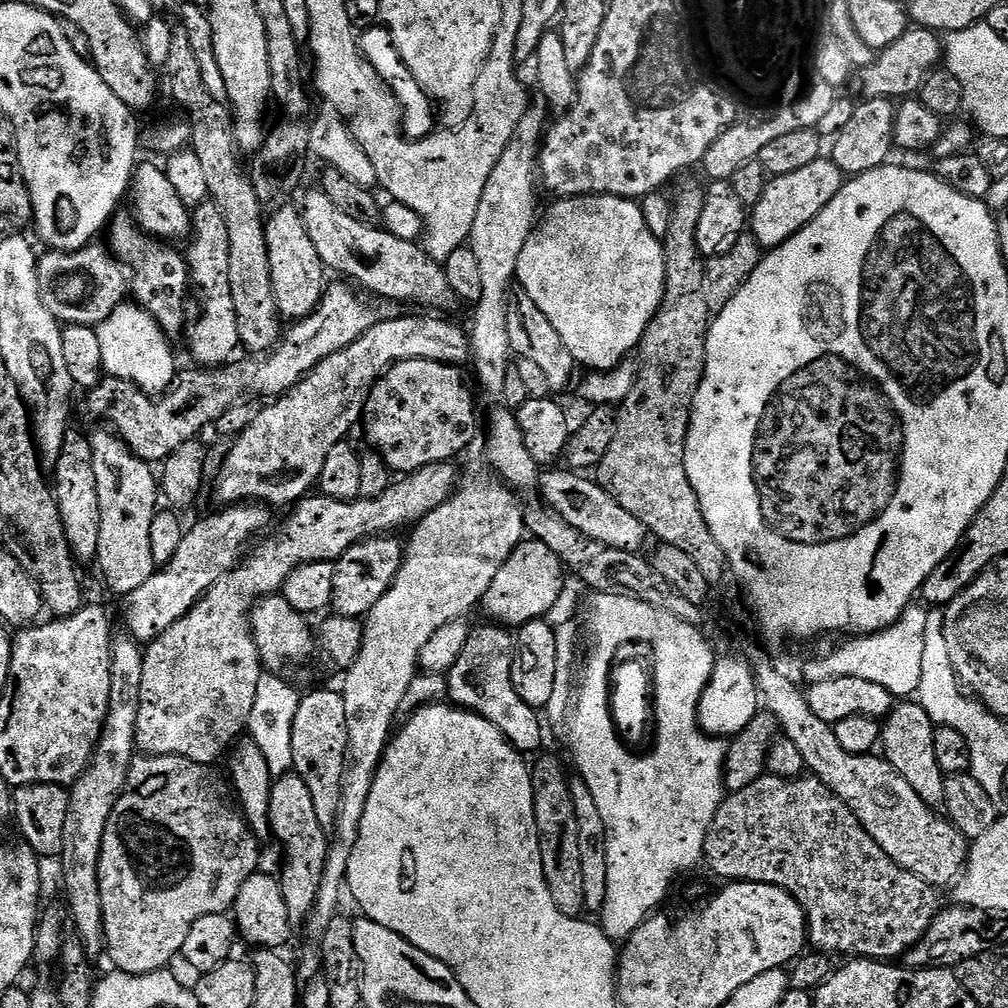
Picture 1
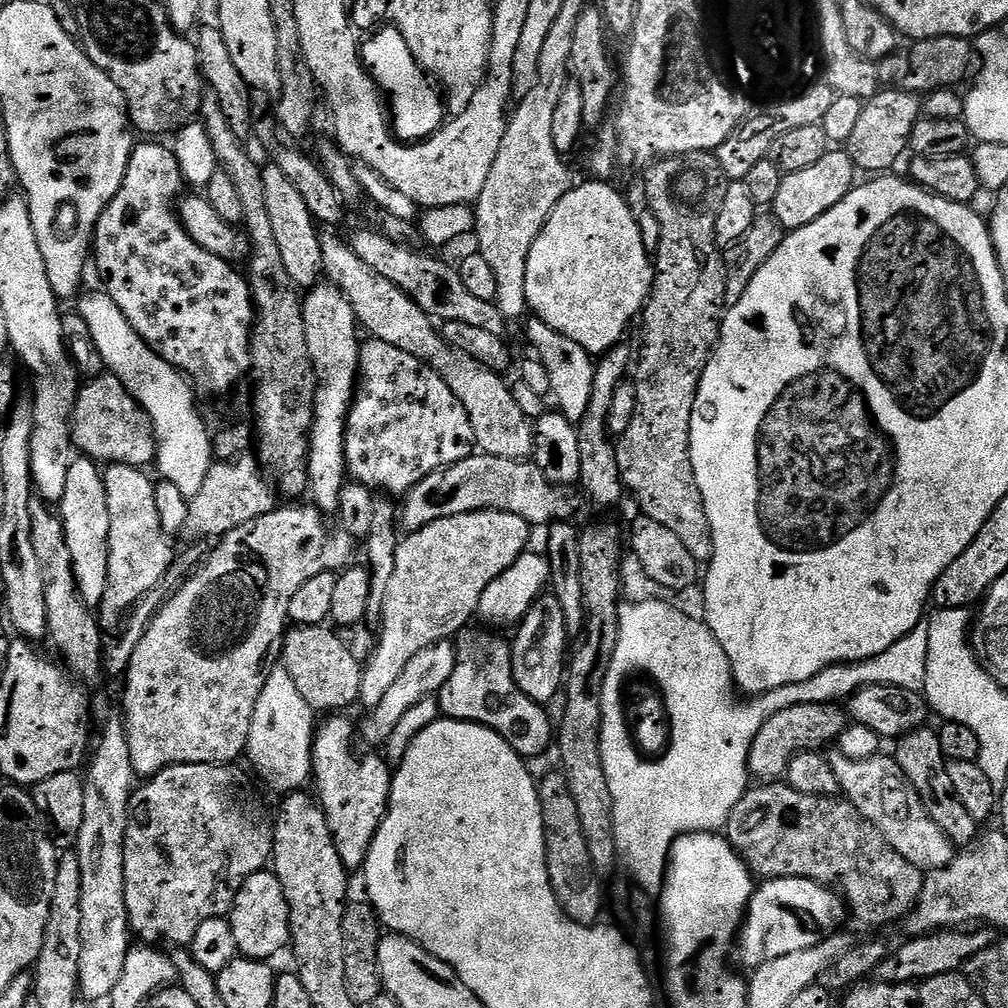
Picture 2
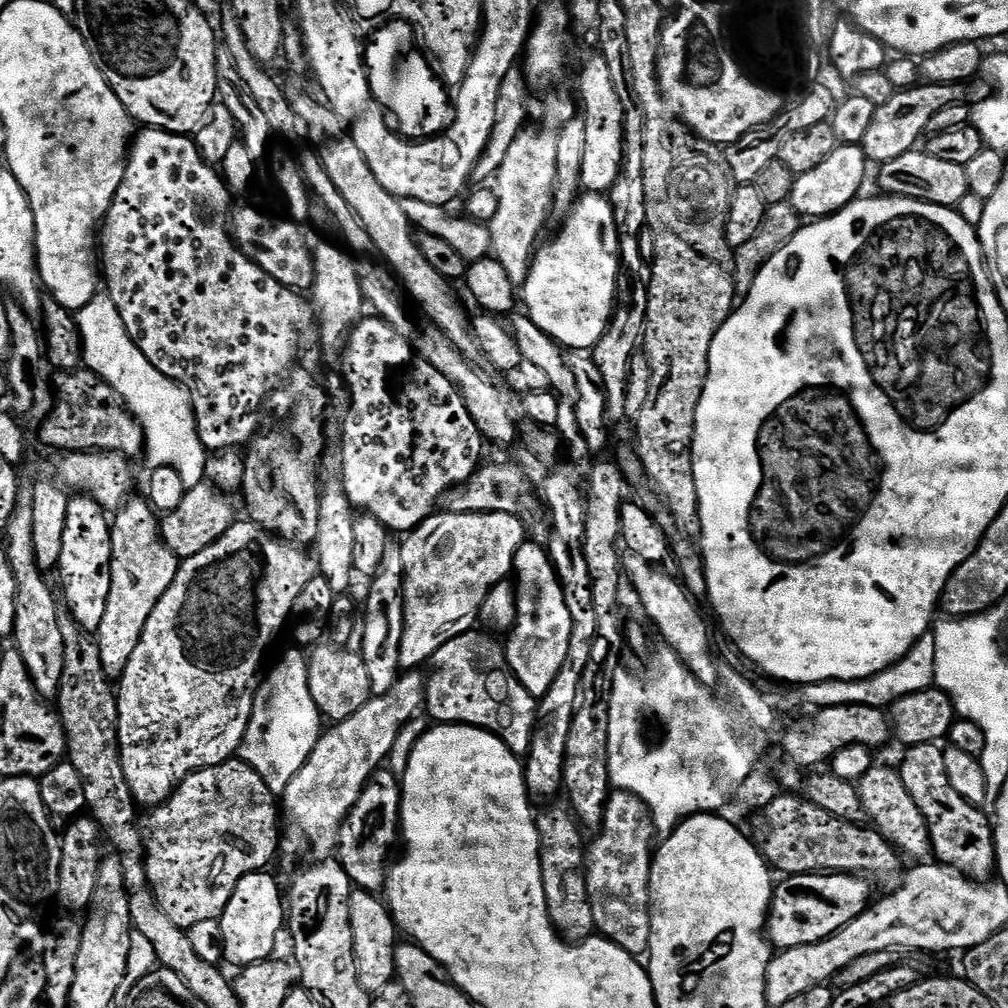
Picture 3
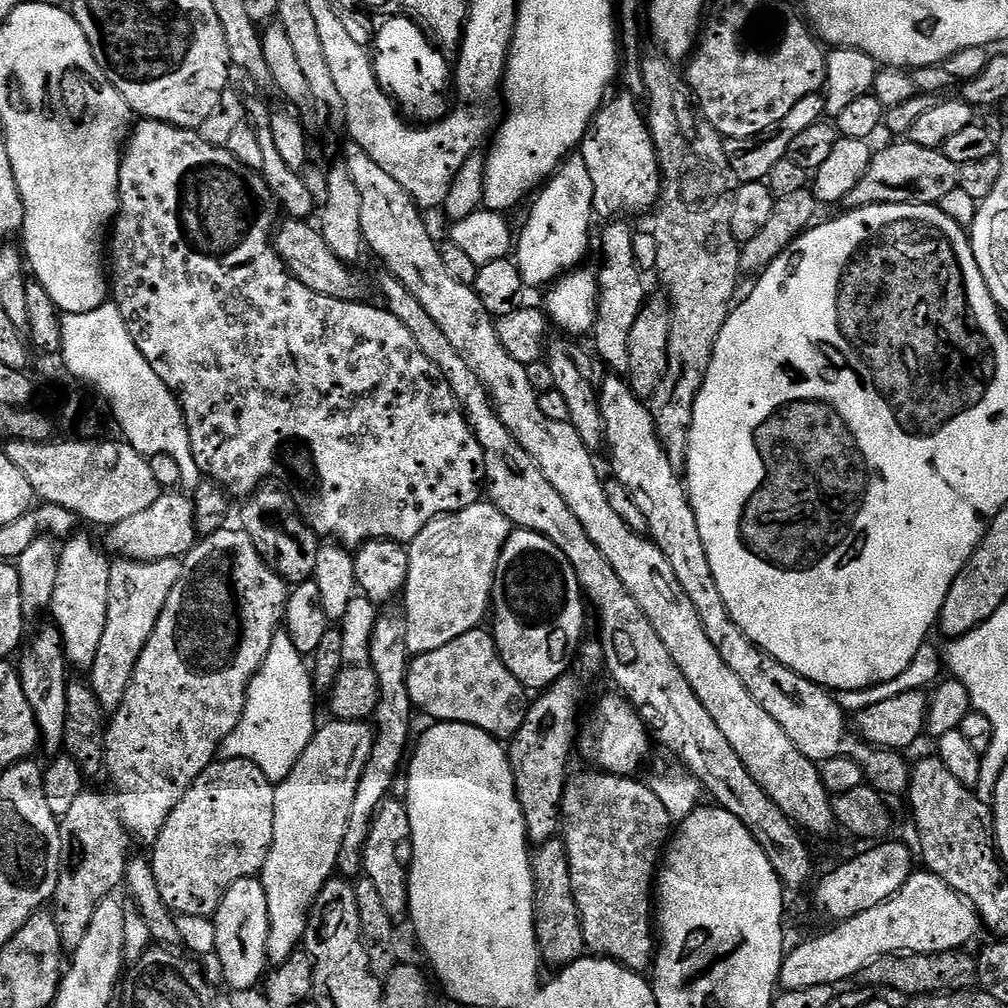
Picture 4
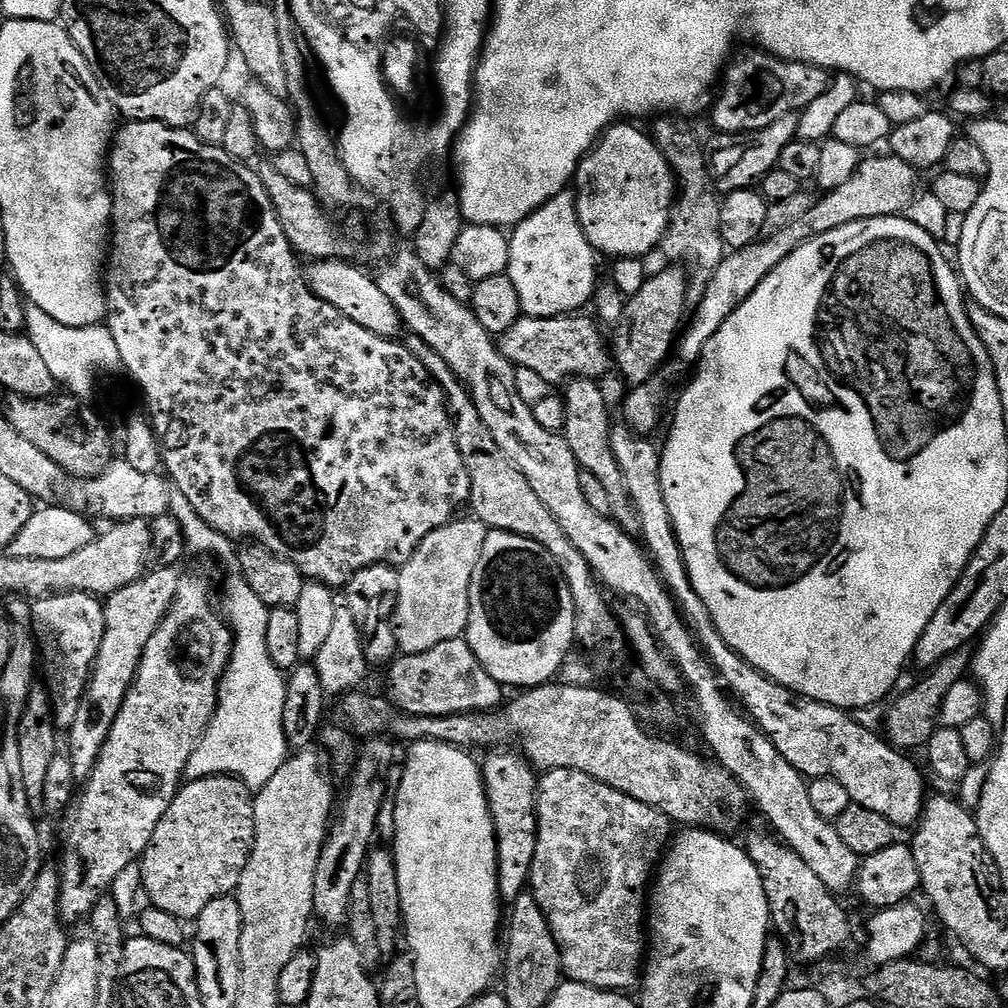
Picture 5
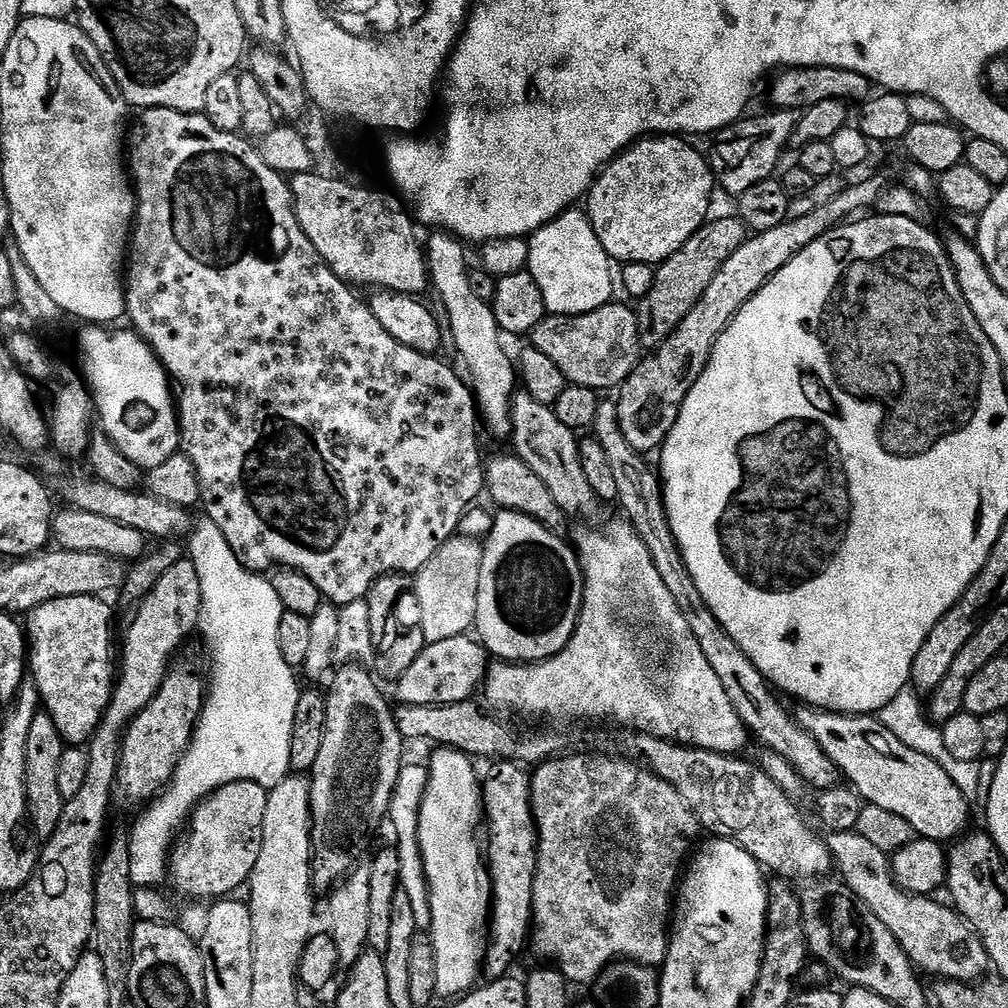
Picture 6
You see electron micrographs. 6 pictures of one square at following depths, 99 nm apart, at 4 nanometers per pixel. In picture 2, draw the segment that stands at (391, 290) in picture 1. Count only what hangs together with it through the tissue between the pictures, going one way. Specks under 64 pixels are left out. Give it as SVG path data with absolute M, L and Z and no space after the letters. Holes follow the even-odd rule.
M375 229L356 233L350 239L350 245L357 256L412 297L419 308L433 319L445 323L463 322L477 327L478 330L489 331L495 336L505 335L506 317L494 302L483 302L474 297L474 294L470 294L466 286L462 286L462 278L453 265L451 267L436 258L422 254L421 251L399 247Z

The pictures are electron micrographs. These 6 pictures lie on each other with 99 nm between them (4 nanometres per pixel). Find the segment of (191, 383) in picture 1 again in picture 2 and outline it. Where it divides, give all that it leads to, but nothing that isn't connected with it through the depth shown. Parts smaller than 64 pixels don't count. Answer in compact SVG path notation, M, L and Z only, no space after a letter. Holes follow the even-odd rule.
M97 374L75 393L71 416L71 442L75 451L101 465L125 464L147 469L156 459L156 431L144 408L117 376Z

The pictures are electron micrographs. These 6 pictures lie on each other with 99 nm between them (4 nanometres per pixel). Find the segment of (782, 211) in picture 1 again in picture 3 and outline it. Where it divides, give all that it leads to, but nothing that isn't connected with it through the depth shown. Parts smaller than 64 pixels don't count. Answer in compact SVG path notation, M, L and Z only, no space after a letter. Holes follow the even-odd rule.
M837 143L825 154L822 162L796 176L790 201L792 208L801 218L833 216L861 195L860 187L868 176L868 168L870 161L861 145Z

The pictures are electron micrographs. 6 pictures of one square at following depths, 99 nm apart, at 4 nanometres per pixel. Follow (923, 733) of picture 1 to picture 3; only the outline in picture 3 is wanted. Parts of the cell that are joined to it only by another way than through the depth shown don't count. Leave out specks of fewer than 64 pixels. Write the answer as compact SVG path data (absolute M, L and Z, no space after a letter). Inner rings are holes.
M939 743L919 744L905 753L898 771L906 790L910 790L910 798L914 798L914 806L922 810L922 818L928 823L928 838L934 856L936 852L935 859L949 868L957 868L974 881L987 881L996 868L996 837L989 813L987 816L983 807L966 802L966 798L950 786L944 748Z

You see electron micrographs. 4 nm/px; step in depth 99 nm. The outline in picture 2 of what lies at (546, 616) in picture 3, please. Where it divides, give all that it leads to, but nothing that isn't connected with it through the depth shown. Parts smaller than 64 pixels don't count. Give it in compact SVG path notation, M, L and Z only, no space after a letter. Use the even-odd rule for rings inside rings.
M545 594L536 600L531 610L520 621L515 632L516 640L511 641L514 682L518 682L522 694L526 694L536 704L551 705L551 700L555 696L557 699L562 692L566 675L564 647L570 643L562 606L555 596Z

